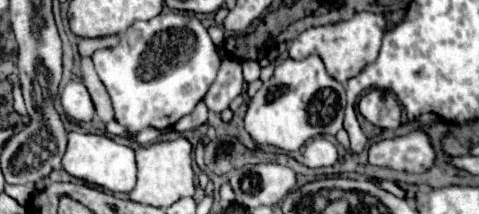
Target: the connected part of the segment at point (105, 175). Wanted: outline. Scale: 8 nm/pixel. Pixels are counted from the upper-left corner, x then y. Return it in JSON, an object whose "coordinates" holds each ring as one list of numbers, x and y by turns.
{"coordinates":[[68,133,68,149,64,155,64,169,88,183,96,183,104,189,114,193,130,193,136,187,136,153,134,149,120,145,104,135,90,135,90,133]]}

